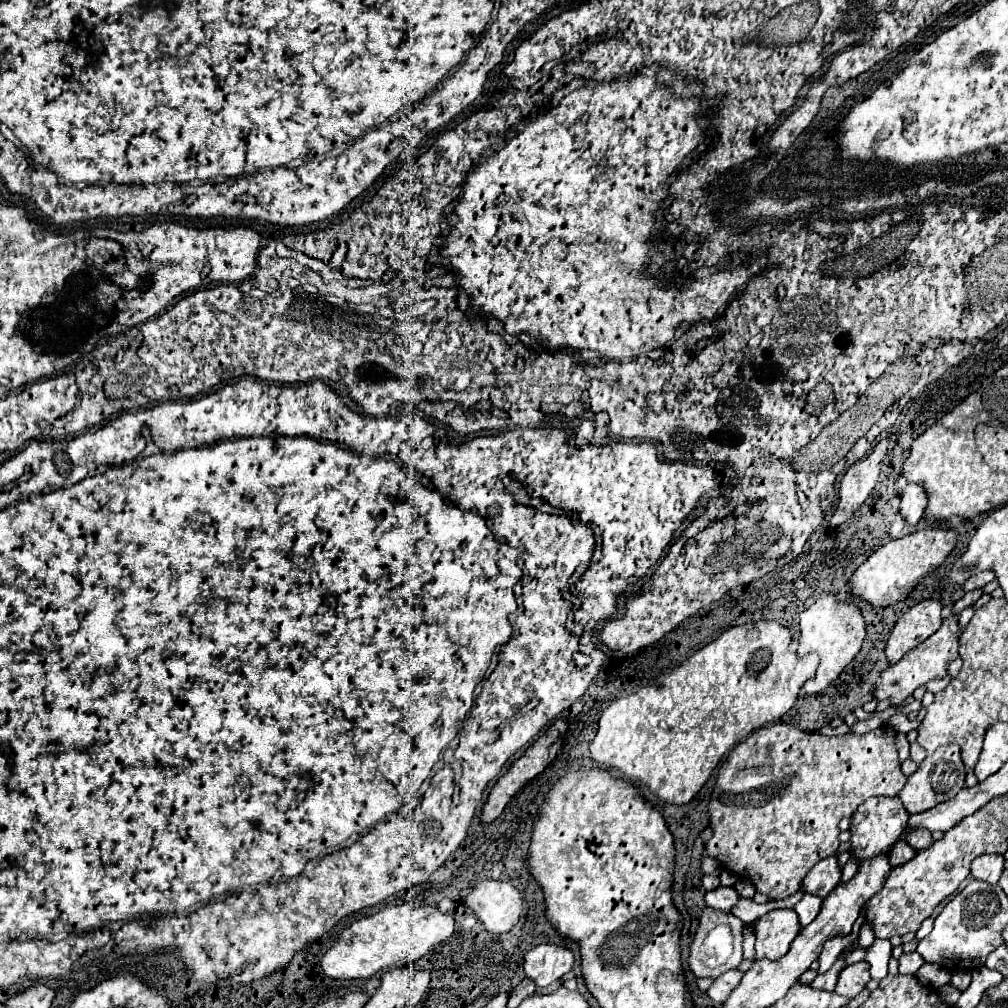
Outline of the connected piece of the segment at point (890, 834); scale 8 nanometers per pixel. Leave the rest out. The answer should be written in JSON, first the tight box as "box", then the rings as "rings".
{"box":[850,796,910,860],"rings":[[[876,796],[860,804],[860,808],[852,816],[852,826],[850,826],[850,842],[852,842],[852,852],[856,854],[858,860],[872,858],[884,850],[888,850],[892,844],[898,842],[900,834],[906,828],[910,814],[904,810],[904,806],[898,802],[898,798],[888,798],[888,796]]]}

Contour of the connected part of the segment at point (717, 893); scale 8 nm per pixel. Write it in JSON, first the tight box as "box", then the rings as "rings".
{"box":[706,886,740,912],"rings":[[[718,886],[712,892],[706,892],[706,906],[722,912],[732,912],[732,908],[740,902],[740,894],[734,888]]]}

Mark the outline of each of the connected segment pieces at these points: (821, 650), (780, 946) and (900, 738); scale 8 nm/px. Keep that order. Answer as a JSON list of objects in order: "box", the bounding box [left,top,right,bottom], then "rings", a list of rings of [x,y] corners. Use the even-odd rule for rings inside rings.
[{"box":[798,594,866,696],"rings":[[[822,594],[806,612],[802,612],[798,656],[806,656],[810,652],[816,652],[820,656],[820,666],[816,670],[816,676],[814,680],[802,686],[802,696],[822,694],[840,676],[840,672],[856,658],[864,642],[864,636],[866,636],[866,628],[860,608],[852,602],[838,602],[834,594]]]},{"box":[754,910,800,960],"rings":[[[772,910],[756,920],[754,960],[780,960],[800,932],[800,920],[794,910]]]},{"box":[896,732,910,762],"rings":[[[898,732],[896,735],[896,747],[898,750],[899,760],[902,762],[910,756],[910,742],[906,734]]]}]

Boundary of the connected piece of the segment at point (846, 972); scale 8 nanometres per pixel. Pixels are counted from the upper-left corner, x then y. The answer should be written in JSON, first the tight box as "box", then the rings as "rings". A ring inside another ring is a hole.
{"box":[836,960,870,998],"rings":[[[866,960],[846,966],[838,976],[836,992],[840,992],[842,996],[848,996],[848,998],[854,998],[856,994],[860,994],[870,980],[868,970],[870,970],[870,964]]]}

